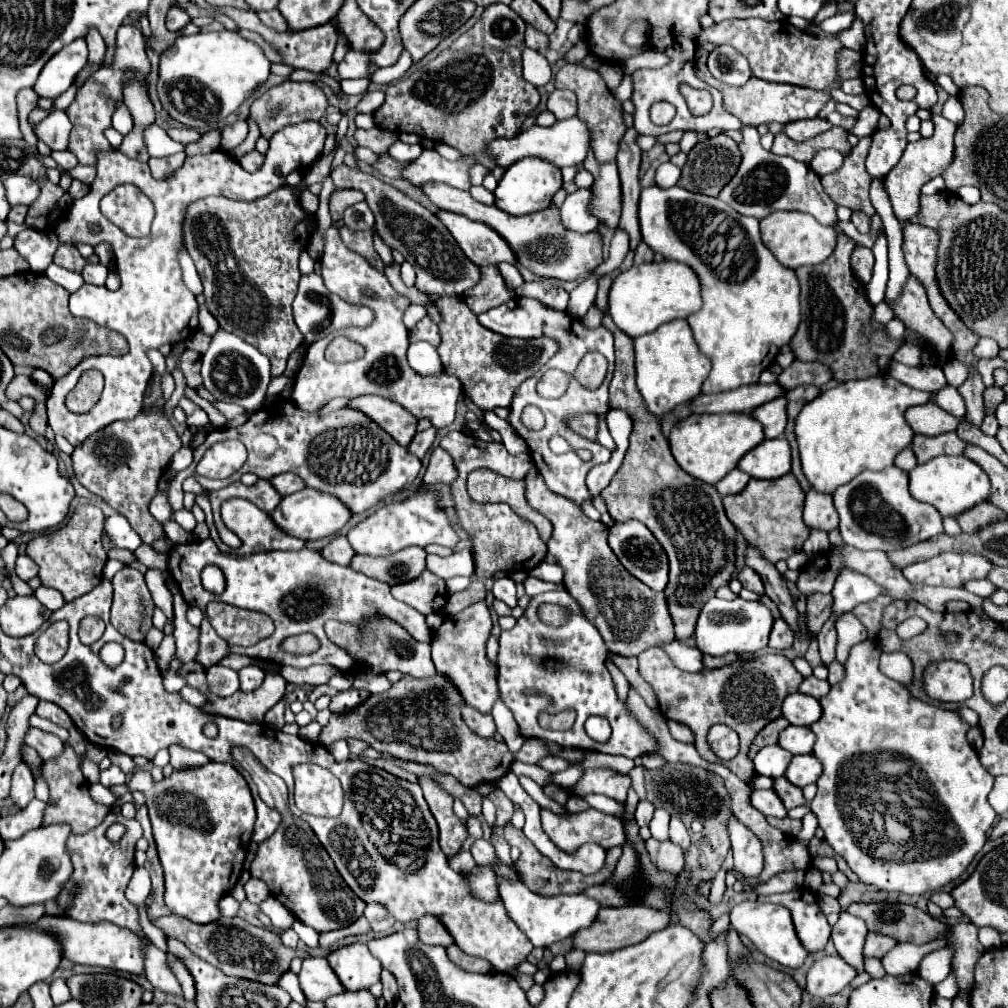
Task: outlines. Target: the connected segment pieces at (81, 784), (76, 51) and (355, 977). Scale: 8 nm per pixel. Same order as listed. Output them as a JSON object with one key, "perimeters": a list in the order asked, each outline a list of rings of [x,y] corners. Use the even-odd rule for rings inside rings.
{"perimeters":[[[[65,746],[65,752],[57,760],[53,760],[49,764],[43,764],[43,778],[49,784],[49,800],[47,800],[45,816],[43,816],[45,826],[65,822],[65,824],[71,826],[73,834],[85,834],[91,828],[99,826],[103,822],[103,818],[107,816],[109,808],[91,800],[89,782],[81,774],[79,760],[77,760],[75,752],[69,746]]],[[[85,38],[73,40],[69,48],[63,48],[45,64],[41,76],[35,82],[35,92],[41,98],[57,98],[61,96],[75,80],[77,72],[87,64],[87,44]]],[[[349,944],[327,956],[327,962],[347,990],[363,990],[379,982],[381,962],[367,950],[367,944]]]]}

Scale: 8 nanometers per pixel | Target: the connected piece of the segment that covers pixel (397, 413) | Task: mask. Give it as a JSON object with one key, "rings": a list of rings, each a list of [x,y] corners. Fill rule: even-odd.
{"rings":[[[371,394],[351,400],[349,406],[365,412],[371,420],[381,424],[381,428],[385,428],[385,432],[389,432],[401,446],[409,446],[417,432],[417,418],[389,398]]]}

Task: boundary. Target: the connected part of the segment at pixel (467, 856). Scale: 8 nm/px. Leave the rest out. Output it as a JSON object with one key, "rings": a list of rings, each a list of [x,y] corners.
{"rings":[[[461,850],[454,858],[449,860],[450,866],[456,871],[465,873],[476,866],[476,862],[470,851]]]}

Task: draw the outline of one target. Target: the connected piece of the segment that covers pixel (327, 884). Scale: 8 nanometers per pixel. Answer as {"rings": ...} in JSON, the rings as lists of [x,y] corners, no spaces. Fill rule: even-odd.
{"rings":[[[289,810],[281,812],[283,820],[275,834],[259,844],[257,856],[249,868],[253,878],[263,880],[269,892],[303,924],[311,926],[319,934],[345,928],[353,924],[365,910],[365,902],[357,898],[337,872],[327,850],[317,840],[309,824]]]}

